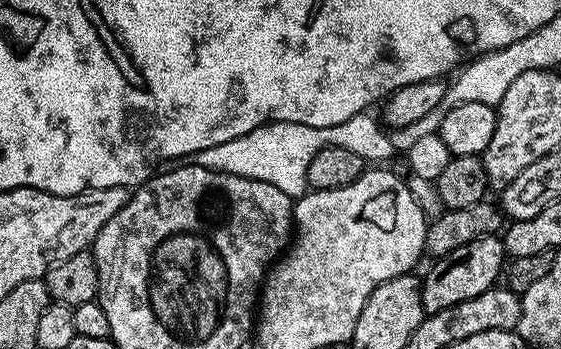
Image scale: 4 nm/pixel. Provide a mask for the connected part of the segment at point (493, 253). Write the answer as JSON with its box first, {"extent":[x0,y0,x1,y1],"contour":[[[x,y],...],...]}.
{"extent":[421,236,507,314],"contour":[[[500,236],[471,239],[471,243],[463,243],[463,247],[455,247],[445,257],[438,257],[432,262],[426,273],[423,273],[421,294],[426,314],[438,313],[447,307],[455,307],[455,303],[463,303],[463,299],[475,299],[483,295],[483,291],[494,288],[498,284],[497,276],[502,276],[507,265],[505,243]]]}

